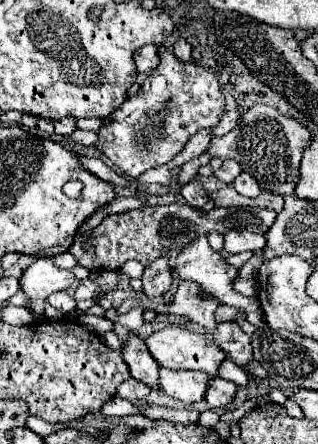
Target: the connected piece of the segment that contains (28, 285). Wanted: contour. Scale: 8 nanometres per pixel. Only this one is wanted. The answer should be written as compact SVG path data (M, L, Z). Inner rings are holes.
M40 257L24 271L20 283L30 299L48 299L56 291L70 289L74 279L72 271L56 267L48 257Z

